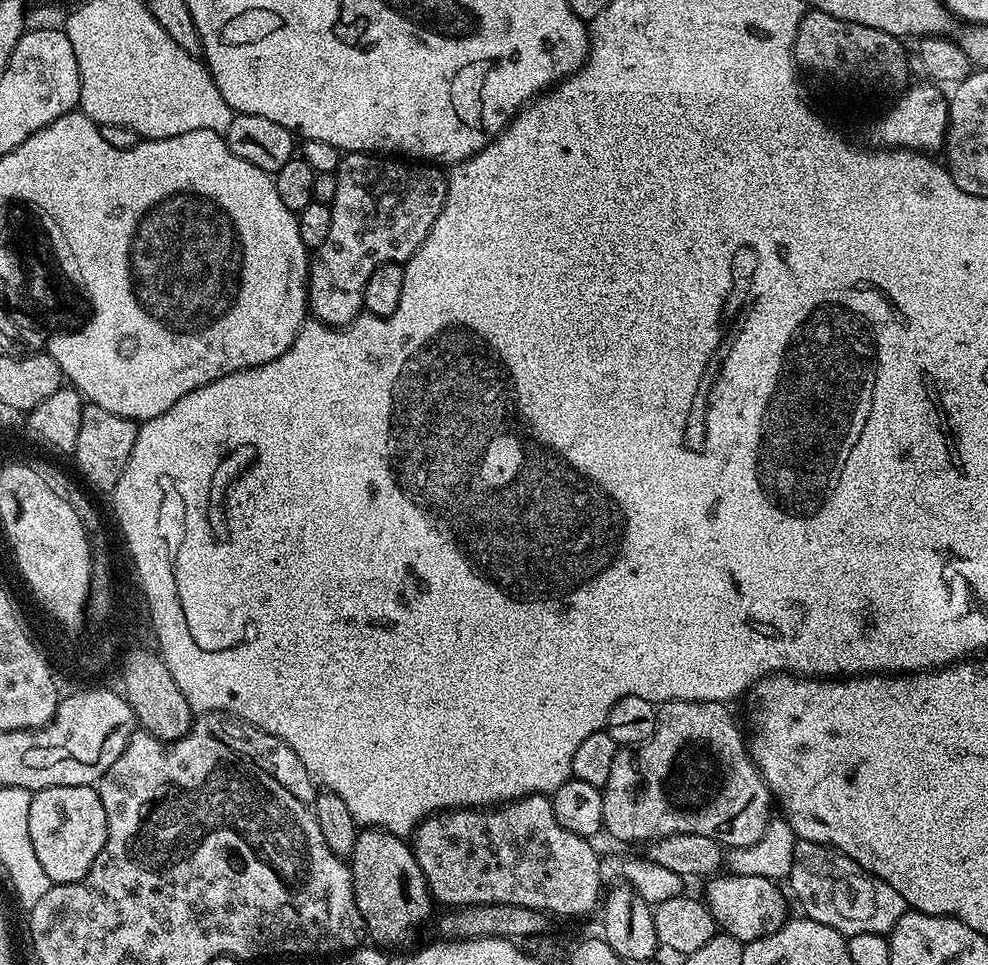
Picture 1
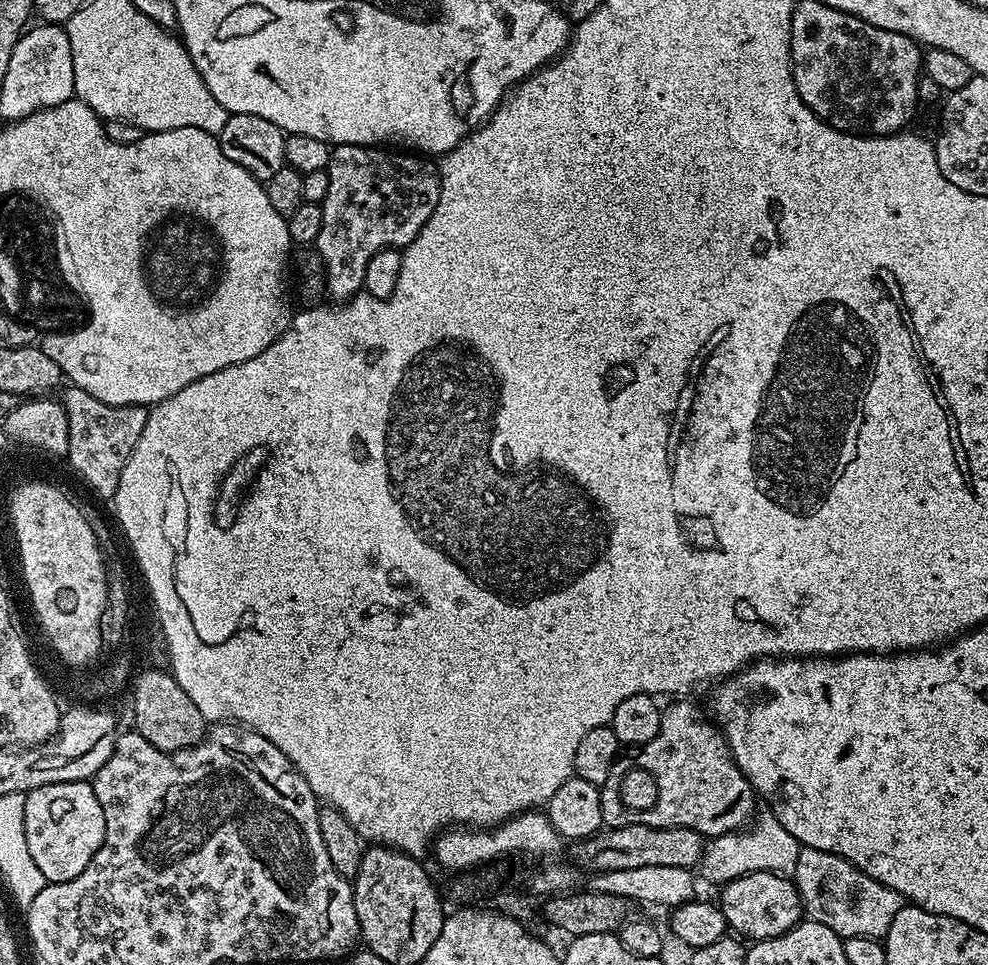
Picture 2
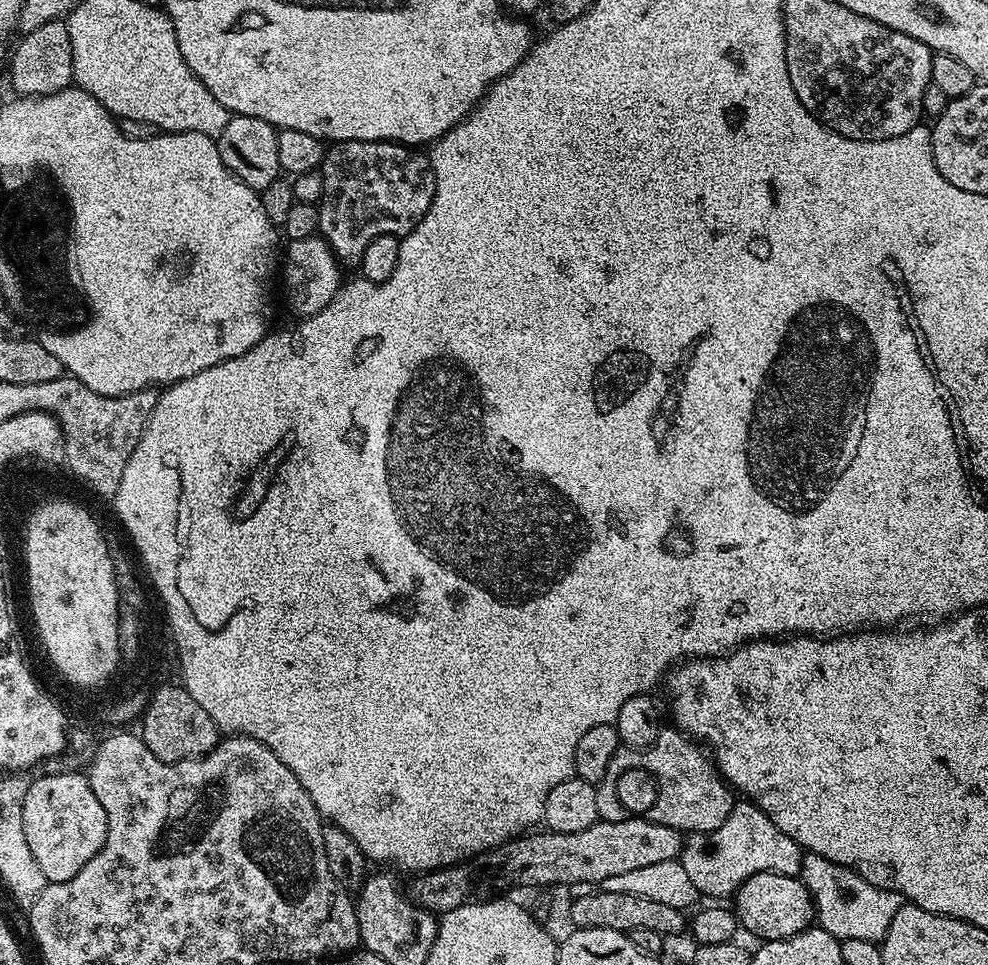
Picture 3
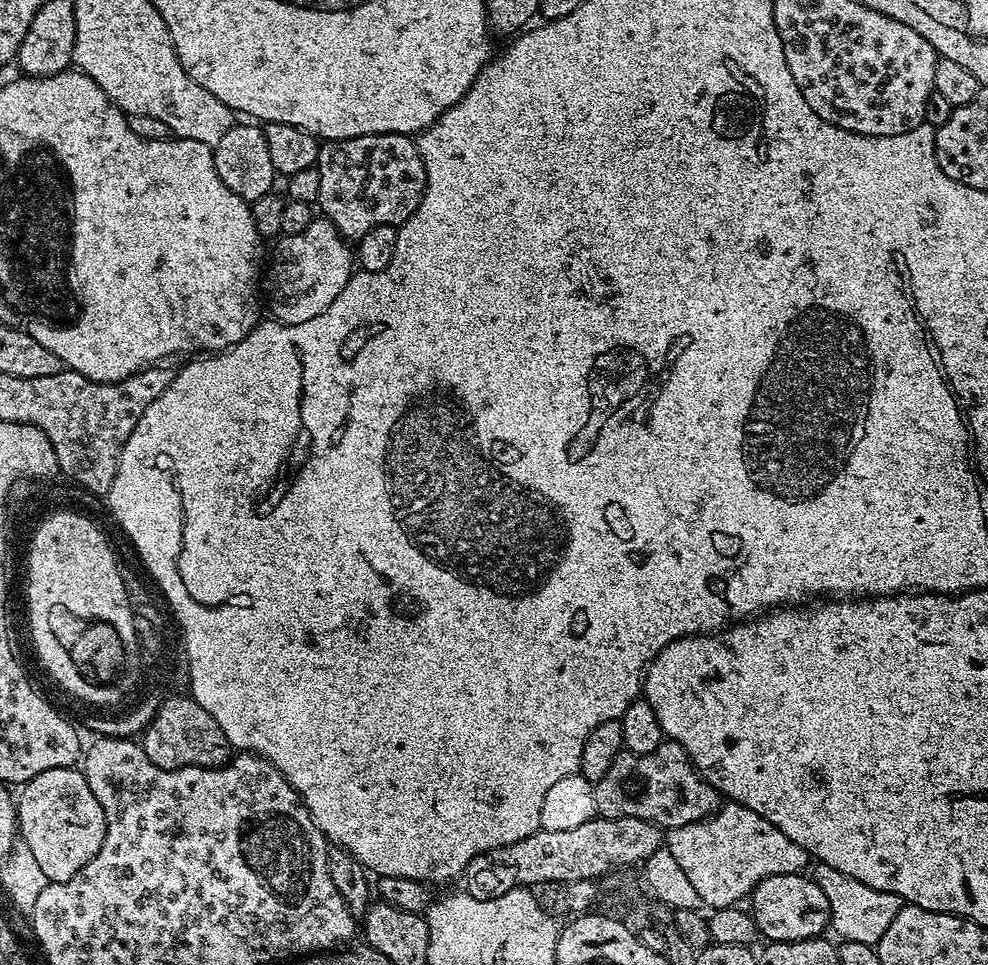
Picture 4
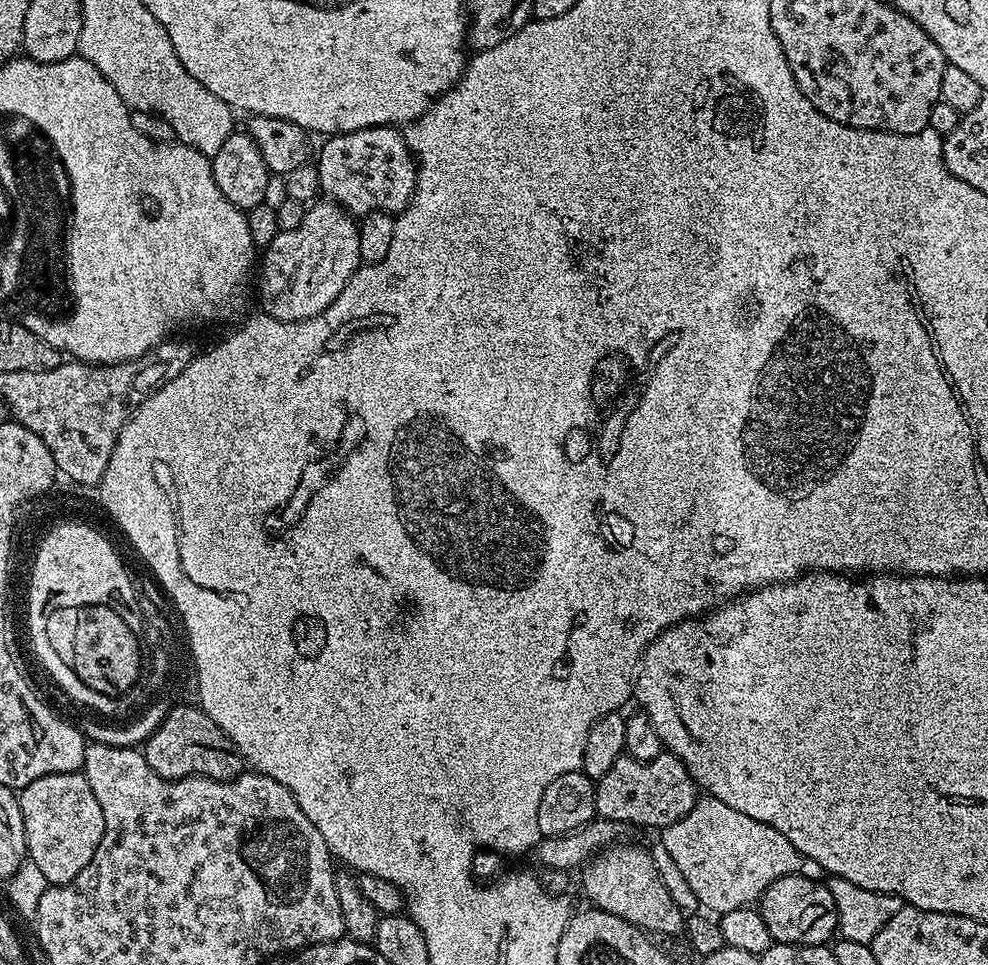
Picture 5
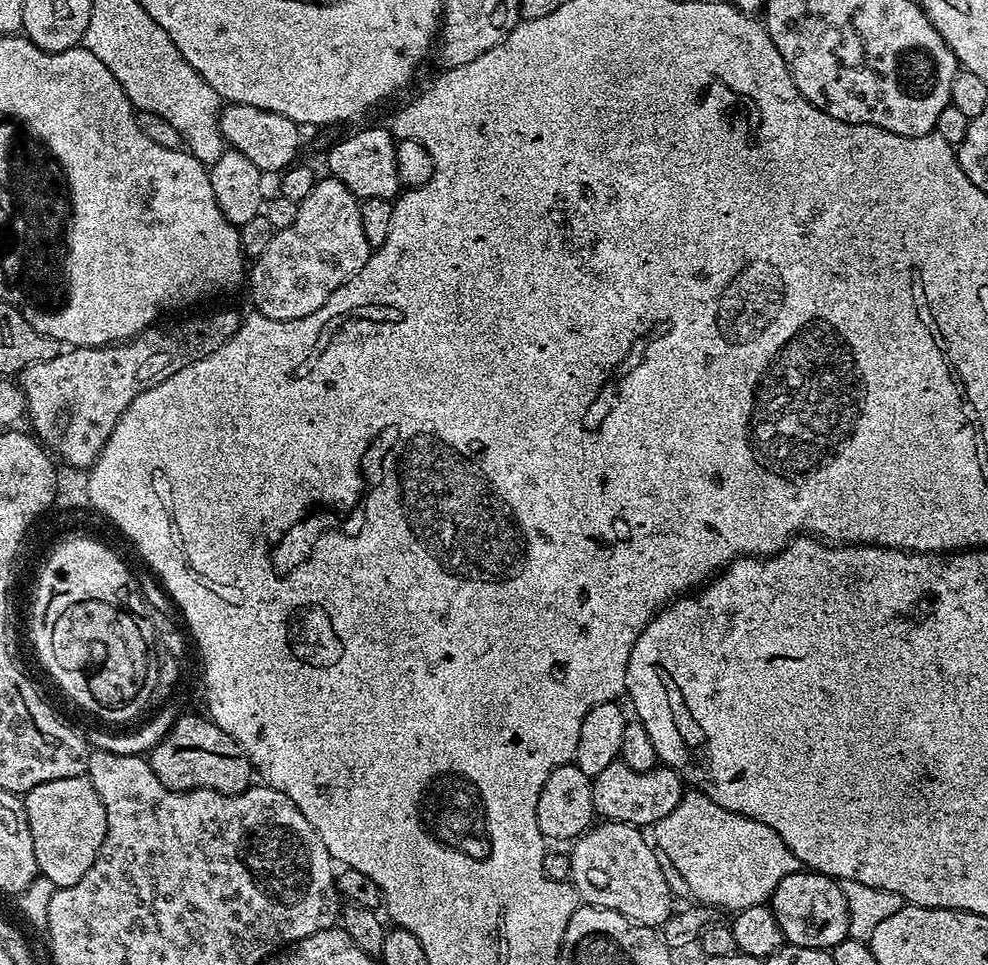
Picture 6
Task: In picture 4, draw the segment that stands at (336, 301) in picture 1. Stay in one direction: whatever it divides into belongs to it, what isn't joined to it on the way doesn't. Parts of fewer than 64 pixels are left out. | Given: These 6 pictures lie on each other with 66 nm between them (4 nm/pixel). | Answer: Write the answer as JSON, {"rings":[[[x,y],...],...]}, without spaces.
{"rings":[[[359,135],[358,138],[329,140],[325,141],[319,150],[318,158],[314,167],[318,170],[319,189],[318,189],[318,208],[322,211],[323,219],[329,220],[344,235],[344,239],[349,242],[355,242],[362,238],[362,234],[366,234],[366,230],[374,230],[374,226],[386,226],[387,224],[401,225],[414,214],[414,210],[418,210],[418,202],[422,202],[422,194],[426,190],[426,166],[422,162],[420,152],[416,148],[415,141],[406,135]]]}

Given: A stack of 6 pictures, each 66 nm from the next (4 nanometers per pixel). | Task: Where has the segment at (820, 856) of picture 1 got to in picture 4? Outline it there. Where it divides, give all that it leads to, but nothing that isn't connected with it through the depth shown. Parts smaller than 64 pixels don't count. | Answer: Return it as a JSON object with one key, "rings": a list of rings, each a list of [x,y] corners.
{"rings":[[[817,863],[815,867],[814,878],[818,886],[822,886],[822,894],[826,894],[826,902],[829,903],[831,931],[836,931],[841,941],[866,942],[874,946],[898,915],[902,907],[900,896],[886,890],[874,890],[874,886],[866,886],[866,882],[858,882],[858,878],[850,878],[850,874],[842,874],[842,870],[834,870],[834,866]]]}

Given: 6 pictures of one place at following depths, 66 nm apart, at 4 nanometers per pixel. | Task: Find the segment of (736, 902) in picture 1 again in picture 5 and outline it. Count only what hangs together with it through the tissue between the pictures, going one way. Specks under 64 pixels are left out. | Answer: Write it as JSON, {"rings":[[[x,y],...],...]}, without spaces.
{"rings":[[[804,875],[778,878],[760,896],[758,910],[775,943],[827,945],[837,935],[838,910],[834,906],[834,894],[830,894],[827,883],[819,884]]]}

